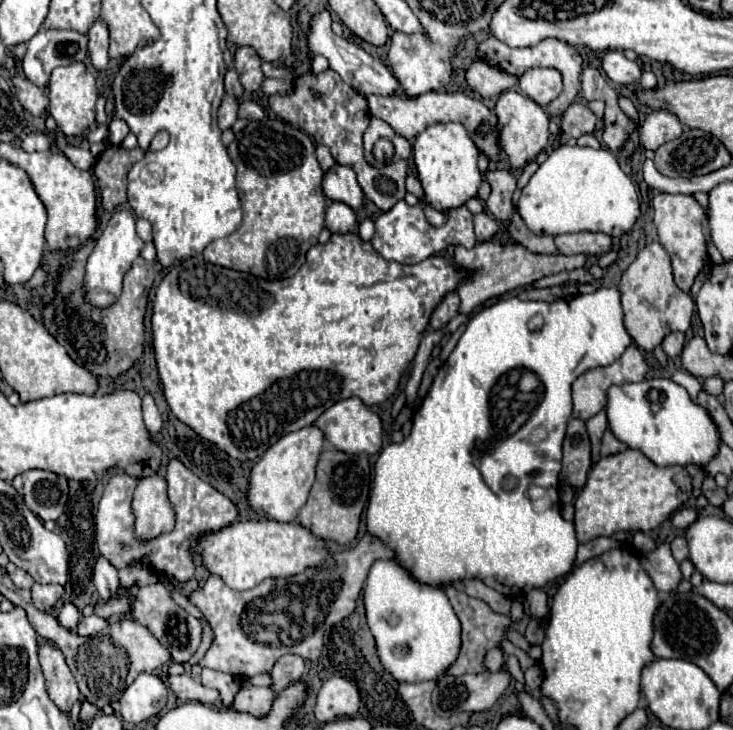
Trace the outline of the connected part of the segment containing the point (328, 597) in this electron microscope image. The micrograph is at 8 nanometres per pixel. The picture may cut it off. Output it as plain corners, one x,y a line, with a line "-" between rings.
366,534
358,546
332,554
328,568
316,566
286,578
266,578
244,592
230,590
224,580
210,574
206,584
190,596
190,602
206,616
214,630
214,640
200,660
200,666
242,680
270,672
274,662
284,654
298,654
306,660
318,658
324,632
352,614
366,574
374,560
380,558
394,558
394,552
378,538

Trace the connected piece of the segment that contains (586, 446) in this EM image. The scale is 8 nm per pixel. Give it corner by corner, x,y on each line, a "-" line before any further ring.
570,420
568,426
568,438
570,438
570,450
564,450
562,458
562,482
582,488
586,482
586,470
592,466
592,456
590,456
590,442
586,436
586,426
582,420

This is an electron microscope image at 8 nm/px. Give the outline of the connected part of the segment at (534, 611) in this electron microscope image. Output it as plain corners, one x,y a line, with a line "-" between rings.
534,588
526,594
526,600
528,600
530,616
534,620
544,620
546,614
548,614
548,596
546,596
546,592
540,590
540,588

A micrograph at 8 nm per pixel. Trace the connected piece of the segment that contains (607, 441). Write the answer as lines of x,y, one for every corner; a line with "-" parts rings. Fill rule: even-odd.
610,430
604,432
604,436
602,436
602,444
600,444
600,454
602,454
602,456
618,454
618,452
624,450
624,448
626,448
626,446
624,446
620,440
616,440
614,434
612,434

